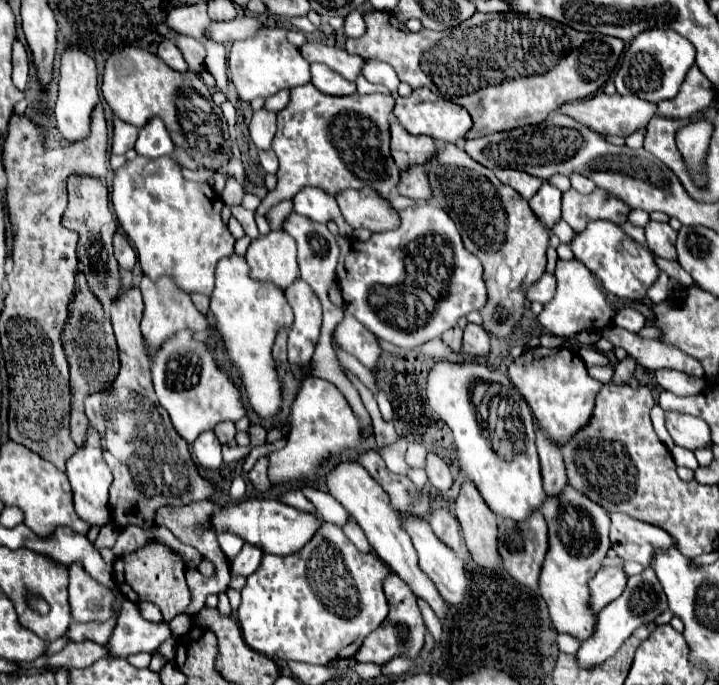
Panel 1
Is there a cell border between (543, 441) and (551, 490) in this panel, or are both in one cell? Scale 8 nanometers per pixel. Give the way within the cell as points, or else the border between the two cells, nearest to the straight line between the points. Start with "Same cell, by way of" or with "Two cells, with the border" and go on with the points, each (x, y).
Same cell, by way of (546, 466)

